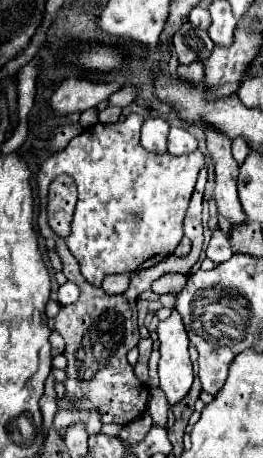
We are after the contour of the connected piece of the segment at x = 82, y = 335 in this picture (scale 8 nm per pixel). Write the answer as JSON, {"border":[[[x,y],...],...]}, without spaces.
{"border":[[[203,167],[200,170],[191,203],[184,219],[184,234],[191,240],[191,253],[187,257],[165,257],[161,263],[157,263],[155,267],[137,271],[131,275],[131,285],[125,293],[121,295],[109,295],[105,293],[101,287],[89,285],[79,271],[79,263],[77,259],[69,253],[69,249],[65,247],[63,239],[57,239],[57,253],[63,261],[63,273],[65,277],[75,283],[81,289],[81,297],[77,303],[61,307],[61,311],[55,317],[55,329],[57,333],[65,339],[67,347],[65,347],[65,357],[69,361],[67,365],[67,399],[75,401],[77,407],[95,407],[99,409],[103,423],[117,423],[117,425],[127,425],[133,419],[137,419],[145,407],[147,407],[147,397],[149,391],[147,387],[143,387],[135,373],[133,367],[127,363],[127,351],[133,349],[139,341],[139,331],[137,325],[133,327],[133,311],[131,305],[137,301],[137,297],[147,291],[151,287],[151,283],[161,277],[163,273],[175,271],[175,273],[189,273],[189,269],[197,263],[199,253],[203,248],[204,236],[202,225],[202,209],[205,191],[205,181],[207,181],[207,169]]]}

